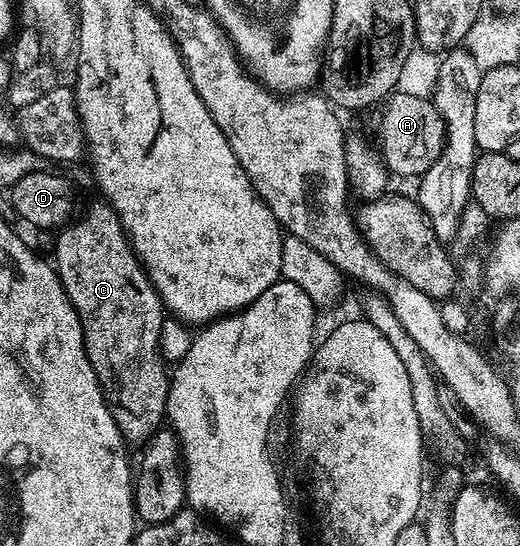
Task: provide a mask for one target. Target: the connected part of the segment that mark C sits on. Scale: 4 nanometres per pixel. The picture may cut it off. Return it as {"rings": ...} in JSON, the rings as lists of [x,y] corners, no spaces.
{"rings":[[[98,200],[86,212],[85,218],[62,225],[59,233],[61,235],[53,246],[52,261],[55,263],[57,279],[63,284],[69,303],[73,305],[81,321],[87,360],[91,360],[91,368],[95,368],[95,376],[109,403],[111,416],[126,443],[144,444],[162,427],[167,418],[165,405],[171,374],[167,366],[165,370],[167,362],[161,352],[161,325],[167,317],[161,295],[153,287],[148,272],[133,251],[128,233],[121,226],[119,216],[108,202]]]}

